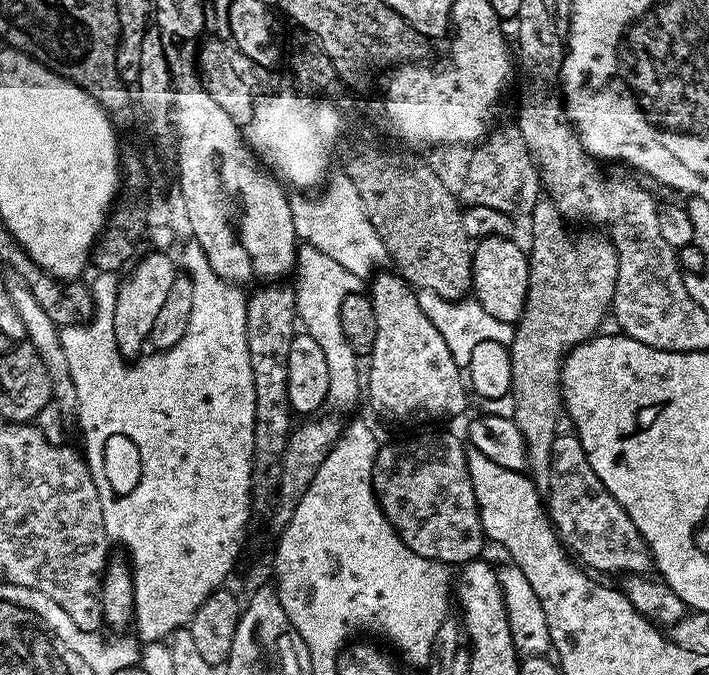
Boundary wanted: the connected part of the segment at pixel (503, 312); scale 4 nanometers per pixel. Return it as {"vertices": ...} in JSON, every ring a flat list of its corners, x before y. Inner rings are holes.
{"vertices":[[491,236,473,247,471,291,487,314,513,325,520,319,528,293,528,257,506,236]]}

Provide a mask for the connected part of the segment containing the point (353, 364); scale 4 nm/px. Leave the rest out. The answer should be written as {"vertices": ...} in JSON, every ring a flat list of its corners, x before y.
{"vertices":[[301,243,298,248,298,273,304,280,308,280,308,300,316,304,316,317,312,324,316,329,311,329,310,334,322,346,326,354,326,362,330,370,330,386,328,387,328,400,336,404,352,404,362,396,362,364,358,361,358,353,350,346,344,333,340,311,342,298,351,292,359,292,362,280,342,266,334,262,329,255,322,254,314,246]]}

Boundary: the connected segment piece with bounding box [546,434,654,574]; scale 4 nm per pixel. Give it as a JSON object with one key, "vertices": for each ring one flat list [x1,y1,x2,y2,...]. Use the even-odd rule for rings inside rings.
{"vertices":[[557,434,554,438,552,482,546,488,546,511,561,541,573,553,576,551,589,569,644,574,653,567,652,554,638,526,634,526,630,514,626,514,610,490,606,490,598,474,594,474,594,466,590,466,586,450,582,450,582,442,575,434]]}

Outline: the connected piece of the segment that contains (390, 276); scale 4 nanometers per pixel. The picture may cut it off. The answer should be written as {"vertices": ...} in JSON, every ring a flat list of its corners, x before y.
{"vertices":[[386,271,370,280,376,337,370,353,372,365,366,368,366,396,392,420,408,420,411,416,440,420,443,416,462,415,469,396,462,368,455,364,442,334,423,312,412,285,395,271]]}

